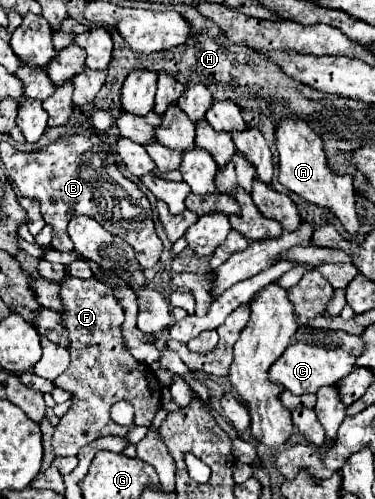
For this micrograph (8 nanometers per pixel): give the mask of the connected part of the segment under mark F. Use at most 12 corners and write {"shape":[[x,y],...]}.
{"shape":[[100,279],[60,283],[70,365],[54,385],[74,395],[52,435],[76,455],[160,409],[152,369],[122,339],[124,311]]}

